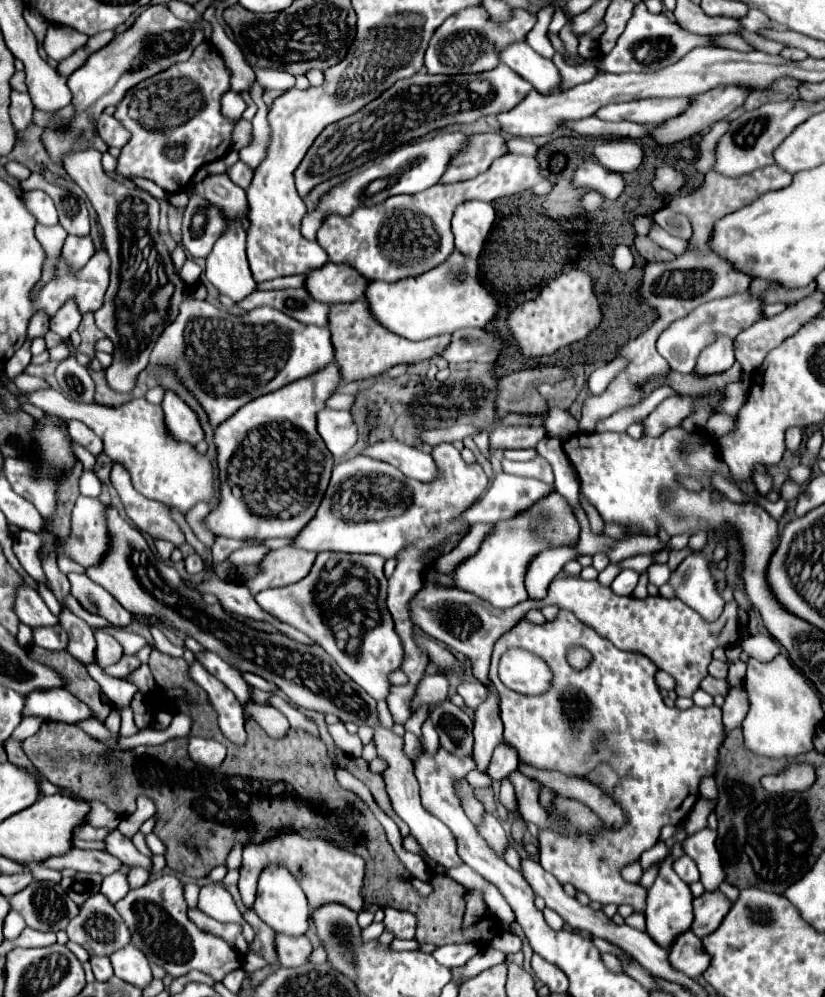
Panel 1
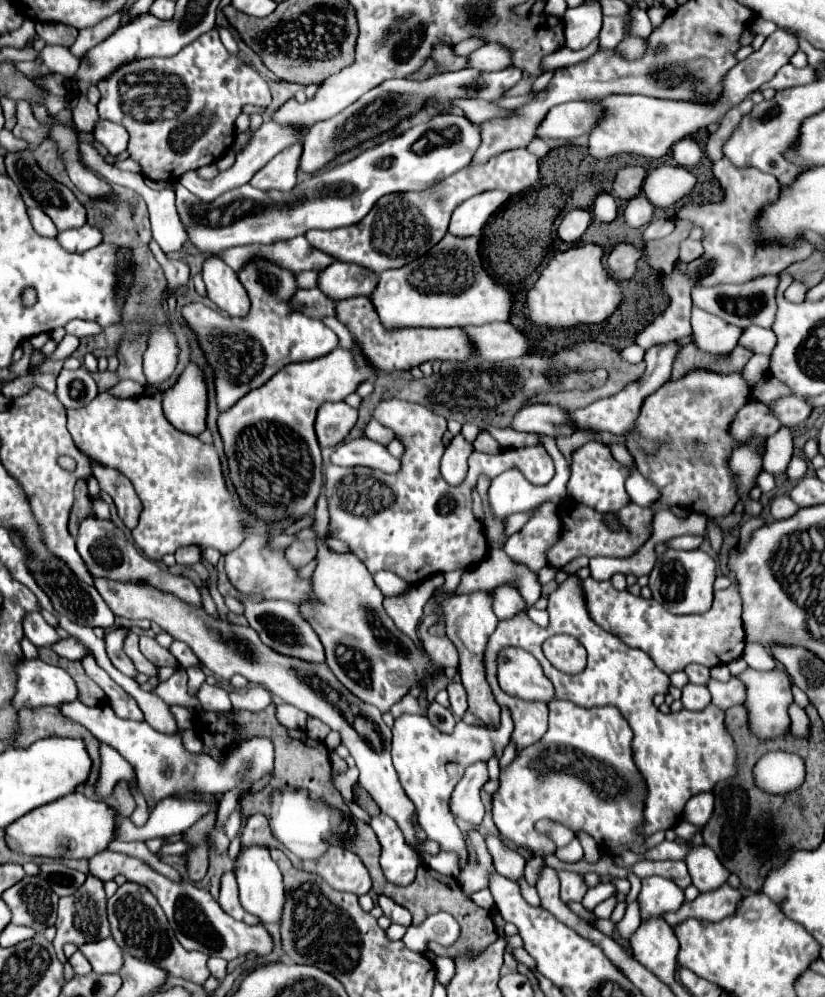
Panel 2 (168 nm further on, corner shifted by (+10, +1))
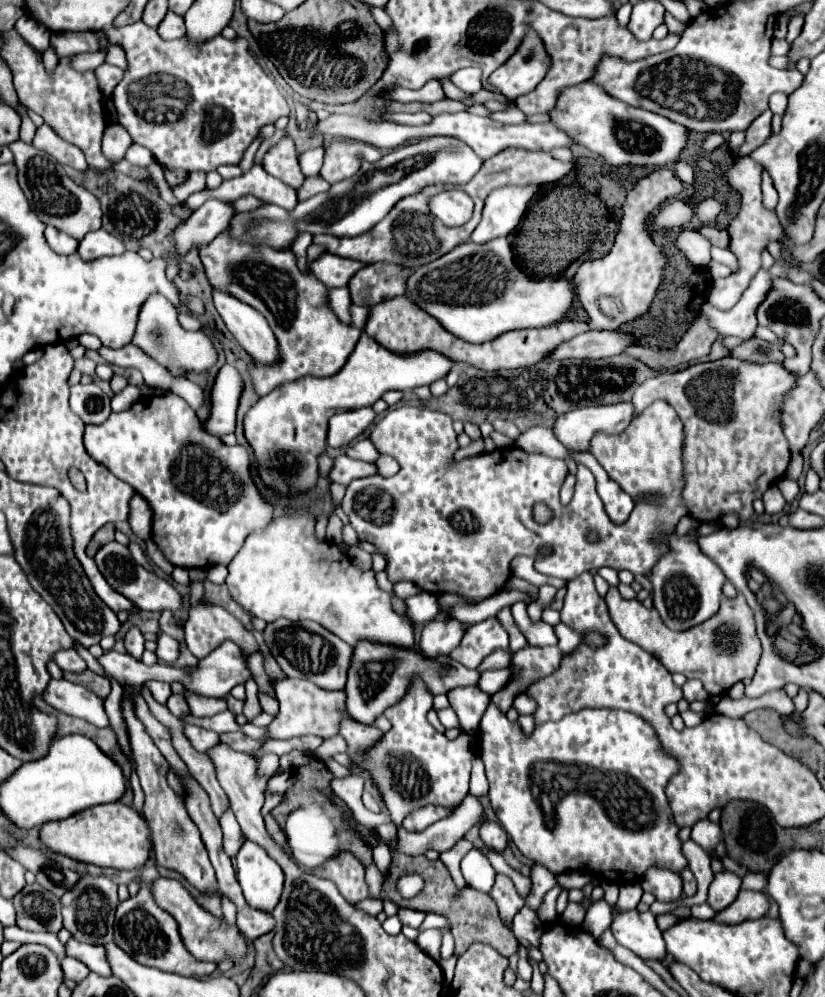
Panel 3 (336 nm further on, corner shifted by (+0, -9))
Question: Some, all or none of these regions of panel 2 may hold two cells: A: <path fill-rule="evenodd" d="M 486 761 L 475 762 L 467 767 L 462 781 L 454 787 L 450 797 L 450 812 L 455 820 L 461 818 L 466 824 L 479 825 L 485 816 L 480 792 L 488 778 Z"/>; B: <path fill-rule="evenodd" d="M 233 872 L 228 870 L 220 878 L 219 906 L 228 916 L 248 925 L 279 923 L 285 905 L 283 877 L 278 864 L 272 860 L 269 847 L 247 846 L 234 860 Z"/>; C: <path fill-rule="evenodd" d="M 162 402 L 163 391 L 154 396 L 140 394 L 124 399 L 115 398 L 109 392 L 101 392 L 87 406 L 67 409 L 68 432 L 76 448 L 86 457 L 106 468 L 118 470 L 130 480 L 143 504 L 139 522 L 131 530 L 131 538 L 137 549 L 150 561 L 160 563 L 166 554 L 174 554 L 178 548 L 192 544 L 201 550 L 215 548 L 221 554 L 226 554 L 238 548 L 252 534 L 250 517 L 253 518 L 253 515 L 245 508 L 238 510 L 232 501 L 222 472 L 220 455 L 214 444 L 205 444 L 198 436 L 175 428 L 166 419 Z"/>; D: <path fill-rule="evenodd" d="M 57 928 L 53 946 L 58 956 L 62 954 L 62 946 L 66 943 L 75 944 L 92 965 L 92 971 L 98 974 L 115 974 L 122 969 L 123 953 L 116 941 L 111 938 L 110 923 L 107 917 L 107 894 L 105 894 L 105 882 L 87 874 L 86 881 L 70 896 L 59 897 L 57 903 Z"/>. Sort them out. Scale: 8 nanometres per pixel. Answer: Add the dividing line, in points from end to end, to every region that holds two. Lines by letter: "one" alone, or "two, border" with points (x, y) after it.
A: one
B: two, border (233, 870), (239, 903), (246, 910), (254, 914), (260, 922)
C: one
D: two, border (110, 937), (104, 937), (96, 941), (87, 941), (76, 946)

